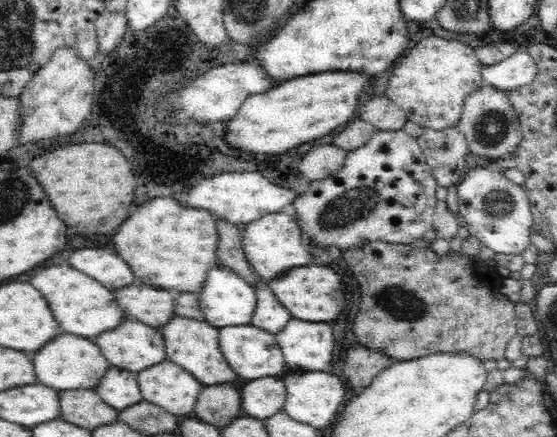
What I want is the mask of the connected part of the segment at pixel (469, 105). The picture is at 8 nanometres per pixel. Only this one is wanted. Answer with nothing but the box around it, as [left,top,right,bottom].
[457,84,523,160]

